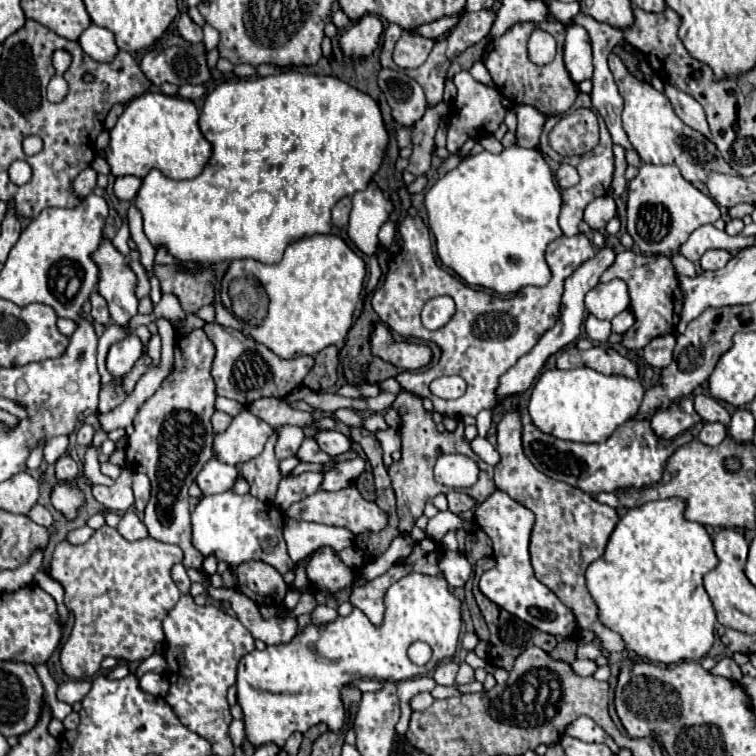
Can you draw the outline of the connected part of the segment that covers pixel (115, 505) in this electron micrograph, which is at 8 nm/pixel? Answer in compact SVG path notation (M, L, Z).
M123 468L113 486L93 486L93 496L105 510L111 512L127 512L133 506L133 490L131 490L131 470Z

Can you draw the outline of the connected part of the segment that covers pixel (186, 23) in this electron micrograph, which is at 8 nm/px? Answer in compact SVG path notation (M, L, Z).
M187 12L181 14L177 28L179 28L179 34L181 34L185 40L193 42L193 44L197 44L197 42L203 40L203 30L201 30L201 26L197 26L197 24L189 18Z

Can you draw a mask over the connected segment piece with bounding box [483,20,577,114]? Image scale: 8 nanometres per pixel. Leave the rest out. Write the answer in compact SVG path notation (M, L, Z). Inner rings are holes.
M545 20L543 24L519 22L509 32L505 32L501 38L495 38L489 42L489 46L485 48L483 64L487 66L499 92L505 94L509 100L513 100L513 104L529 104L529 106L535 106L537 110L541 110L543 114L563 114L565 110L569 110L569 106L573 104L573 100L577 96L577 88L575 88L573 80L569 78L569 72L563 64L563 42L565 42L565 26L559 22L549 22L549 20ZM535 26L543 28L557 40L555 60L549 62L547 66L535 66L527 56L527 40ZM533 68L541 68L541 70L545 68L545 70L549 70L549 74L543 74L543 72L539 74Z

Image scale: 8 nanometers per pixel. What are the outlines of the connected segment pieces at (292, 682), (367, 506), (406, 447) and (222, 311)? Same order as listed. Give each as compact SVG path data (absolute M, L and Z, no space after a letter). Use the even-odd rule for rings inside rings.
M411 572L389 586L389 590L385 594L385 602L395 602L395 604L387 604L385 618L383 618L383 624L379 628L373 626L369 622L369 618L361 610L355 608L349 616L345 616L345 618L339 616L331 624L307 626L289 644L267 646L265 650L253 650L239 660L237 700L239 700L243 714L245 714L247 740L253 746L275 742L279 748L283 748L285 740L293 732L307 732L311 726L315 726L319 722L325 722L329 726L329 730L339 732L343 722L345 722L345 712L341 708L341 688L347 686L351 680L375 678L379 682L385 682L385 680L401 682L407 678L425 676L441 660L453 658L453 654L457 650L457 636L461 632L461 626L459 626L461 600L455 594L451 594L451 590L443 578L437 580L437 576ZM415 640L425 640L427 644L435 646L433 658L425 666L415 666L407 656L407 648Z
M347 486L337 492L319 490L303 500L291 504L291 508L287 510L287 516L295 518L295 520L305 520L305 522L343 526L343 528L351 530L355 536L363 534L363 532L381 532L387 526L387 514L375 502L365 500L355 486Z
M401 390L397 394L397 400L393 402L393 408L399 410L401 414L401 440L403 440L403 448L401 454L403 458L399 462L393 462L389 468L389 478L391 478L391 486L393 492L397 496L397 512L399 512L399 530L403 534L409 534L415 526L415 520L423 514L425 502L429 502L433 496L437 494L447 494L451 488L441 486L435 482L433 478L433 464L441 454L451 454L451 452L459 452L465 454L469 458L473 458L479 466L479 480L469 488L469 494L477 500L483 502L487 496L491 496L495 492L495 484L493 484L493 466L485 464L469 446L469 442L463 438L463 424L459 424L459 428L455 432L437 432L435 422L433 422L433 414L427 412L421 404L421 398Z
M215 301L212 305L217 308L217 318L215 318L217 324L242 331L241 323L233 316L233 314L231 314L231 312L229 312L229 310L227 310L227 308L223 307L221 302Z

